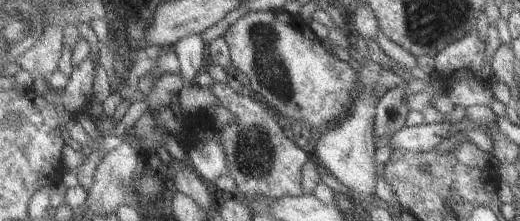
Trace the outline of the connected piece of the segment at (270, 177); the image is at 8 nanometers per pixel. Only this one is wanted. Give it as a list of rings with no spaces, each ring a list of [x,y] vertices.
[[[214,80],[212,86],[208,88],[209,92],[217,99],[219,105],[234,114],[234,120],[219,130],[217,138],[223,147],[228,175],[238,186],[238,196],[274,199],[275,197],[288,195],[302,195],[301,169],[303,165],[308,164],[308,156],[305,150],[297,146],[289,132],[280,128],[277,122],[277,115],[273,113],[270,106],[257,96],[242,96],[242,94],[237,94],[228,84],[223,82]]]

